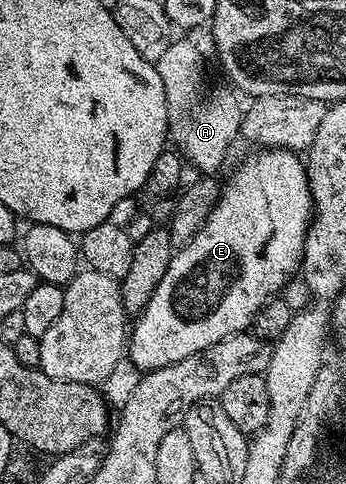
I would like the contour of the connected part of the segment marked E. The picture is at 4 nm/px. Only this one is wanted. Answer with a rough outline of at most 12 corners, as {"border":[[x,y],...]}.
{"border":[[258,149],[133,320],[145,373],[243,334],[299,274],[305,162]]}

